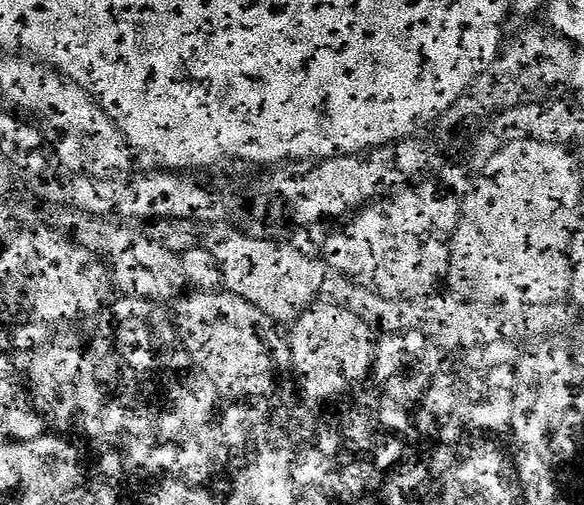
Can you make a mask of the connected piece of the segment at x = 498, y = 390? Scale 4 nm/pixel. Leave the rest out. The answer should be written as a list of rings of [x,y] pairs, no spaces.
[[[497,366],[490,370],[472,372],[466,377],[456,411],[449,418],[448,425],[445,426],[445,430],[439,437],[439,442],[443,446],[430,457],[431,472],[434,477],[441,478],[452,468],[459,456],[459,452],[455,448],[462,442],[465,432],[506,435],[510,431],[515,390],[516,376],[512,366]]]

